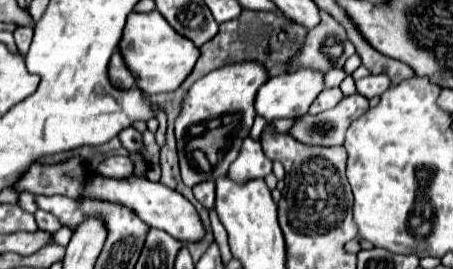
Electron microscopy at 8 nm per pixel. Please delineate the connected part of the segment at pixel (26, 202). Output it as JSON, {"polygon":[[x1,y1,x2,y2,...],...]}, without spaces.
{"polygon":[[22,192,20,196,18,196,18,202,16,202,20,208,24,208,26,212,30,212,30,214,34,214,38,208,36,208,36,196,34,194,30,194,30,192]]}

